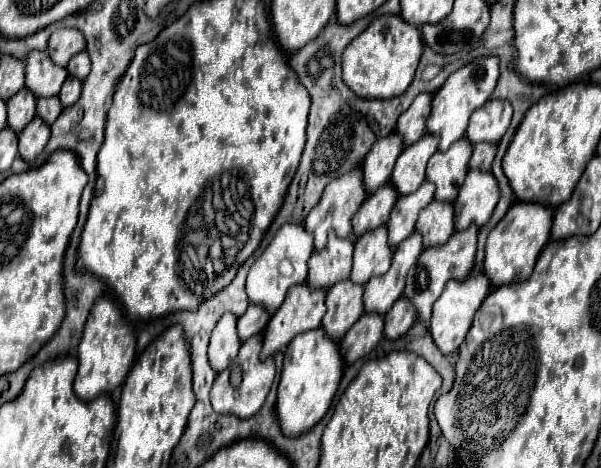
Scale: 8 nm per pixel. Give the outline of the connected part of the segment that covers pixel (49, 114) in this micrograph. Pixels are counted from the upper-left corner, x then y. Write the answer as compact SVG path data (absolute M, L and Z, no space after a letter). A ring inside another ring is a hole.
M46 97L46 99L38 99L38 107L36 107L36 113L44 119L44 123L52 125L58 115L62 113L62 103L58 97Z

